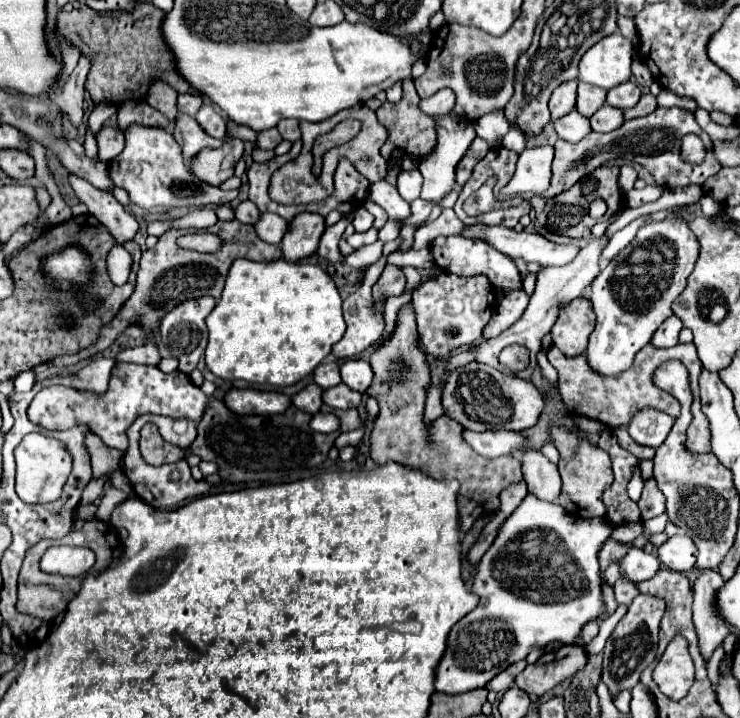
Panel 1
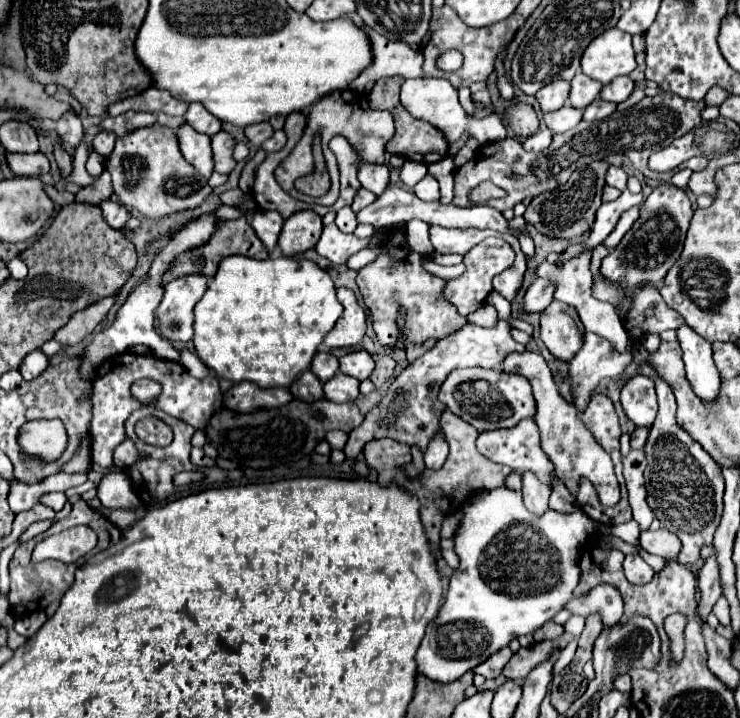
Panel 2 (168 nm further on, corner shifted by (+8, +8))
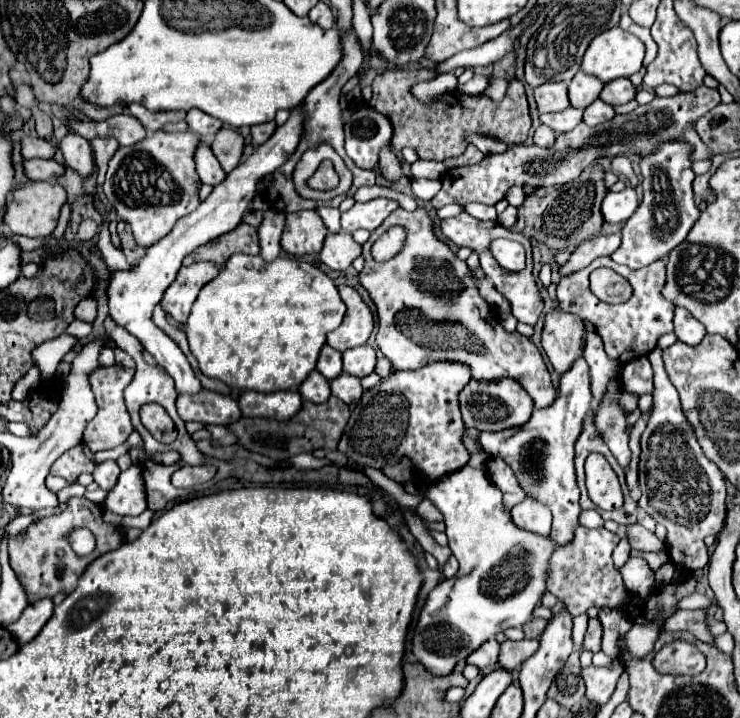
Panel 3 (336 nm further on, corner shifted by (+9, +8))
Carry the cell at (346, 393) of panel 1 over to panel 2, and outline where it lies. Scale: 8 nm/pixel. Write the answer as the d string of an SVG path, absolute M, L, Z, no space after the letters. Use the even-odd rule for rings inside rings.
M337 373L329 381L325 381L323 389L325 389L325 399L335 401L335 403L347 403L347 401L355 401L357 399L359 381L355 377Z

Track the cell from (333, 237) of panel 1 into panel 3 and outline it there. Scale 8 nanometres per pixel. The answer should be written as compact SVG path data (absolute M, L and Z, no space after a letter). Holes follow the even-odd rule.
M328 233L320 251L320 259L330 269L344 271L360 255L362 247L352 239L350 233Z

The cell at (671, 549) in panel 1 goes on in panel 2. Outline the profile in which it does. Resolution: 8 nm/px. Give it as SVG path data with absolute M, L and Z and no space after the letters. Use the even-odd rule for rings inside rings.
M659 529L659 531L643 531L639 535L639 545L651 553L651 555L659 555L665 559L675 559L677 553L681 551L681 543L679 539L667 531L667 529Z

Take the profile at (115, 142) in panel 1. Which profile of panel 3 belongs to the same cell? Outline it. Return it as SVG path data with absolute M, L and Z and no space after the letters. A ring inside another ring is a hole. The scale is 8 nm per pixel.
M98 137L90 141L92 149L94 149L94 159L96 159L96 167L98 167L98 185L104 183L104 175L108 169L108 161L114 155L114 151L118 149L118 141L114 141L112 137Z

